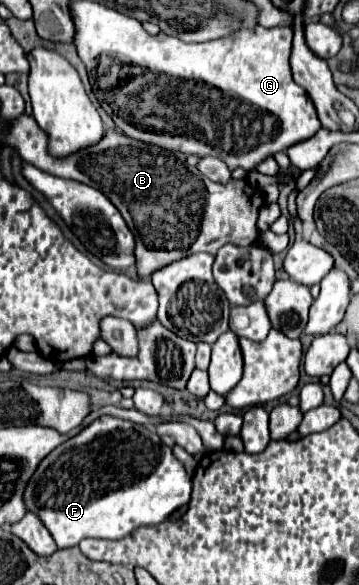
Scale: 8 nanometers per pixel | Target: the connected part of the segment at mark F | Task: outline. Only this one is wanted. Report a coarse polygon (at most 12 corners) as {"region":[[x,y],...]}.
{"region":[[101,416],[35,470],[59,548],[121,540],[191,498],[155,428]]}

